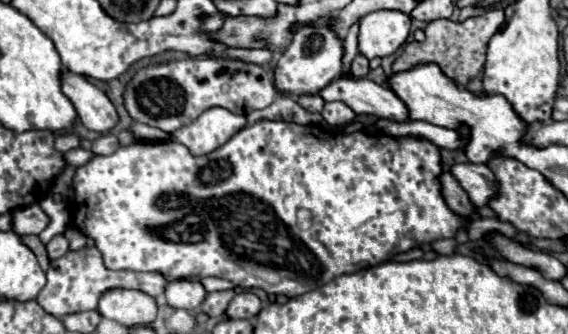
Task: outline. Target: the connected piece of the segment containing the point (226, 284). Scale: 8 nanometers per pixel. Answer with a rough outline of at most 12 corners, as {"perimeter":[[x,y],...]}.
{"perimeter":[[204,277],[200,281],[204,289],[222,291],[234,289],[234,285],[226,279]]}

